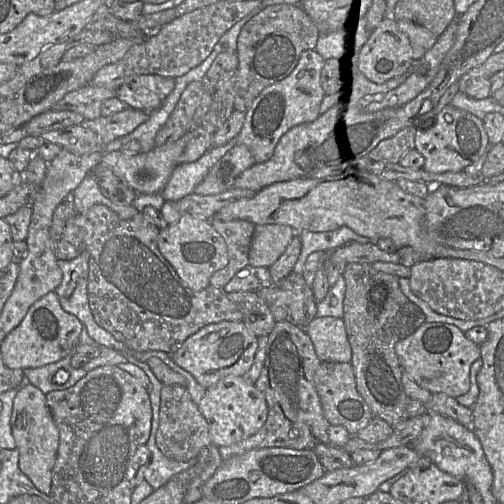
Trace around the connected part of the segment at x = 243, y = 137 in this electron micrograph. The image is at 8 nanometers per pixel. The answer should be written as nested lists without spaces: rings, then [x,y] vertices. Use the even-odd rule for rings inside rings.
[[[315,49],[303,51],[293,71],[284,79],[264,88],[253,101],[236,139],[239,144],[248,147],[256,163],[265,162],[273,156],[276,145],[287,131],[312,122],[320,115],[319,108],[325,95],[320,83],[323,65],[324,59]]]

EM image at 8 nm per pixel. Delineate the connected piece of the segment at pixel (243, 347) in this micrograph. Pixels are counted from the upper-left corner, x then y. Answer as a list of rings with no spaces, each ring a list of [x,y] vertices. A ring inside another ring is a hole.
[[[222,321],[204,326],[189,336],[171,357],[206,389],[226,376],[243,376],[248,372],[257,346],[258,337],[248,330],[244,321]]]

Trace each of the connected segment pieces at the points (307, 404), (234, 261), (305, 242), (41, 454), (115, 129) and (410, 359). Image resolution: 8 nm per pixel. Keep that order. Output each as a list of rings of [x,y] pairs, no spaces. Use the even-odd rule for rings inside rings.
[[[291,320],[276,322],[268,334],[264,365],[254,384],[265,396],[267,419],[250,437],[229,446],[218,447],[222,460],[253,449],[291,448],[313,451],[326,472],[352,467],[354,464],[350,455],[342,448],[333,446],[328,438],[330,424],[324,417],[314,384],[314,375],[320,363],[305,329]]]
[[[217,217],[210,219],[213,227],[226,242],[228,250],[227,265],[213,273],[210,285],[224,286],[249,264],[249,252],[256,225],[248,220],[235,219],[222,221]]]
[[[342,226],[332,231],[312,232],[312,231],[295,231],[301,239],[301,252],[294,266],[293,271],[302,274],[308,256],[317,251],[332,252],[349,243],[368,243],[371,240],[355,233],[352,229]]]
[[[31,383],[19,390],[14,398],[11,429],[19,452],[20,470],[39,491],[49,495],[59,445],[59,431],[47,405],[46,395]]]
[[[127,107],[110,116],[85,120],[82,125],[94,131],[104,144],[108,144],[133,132],[147,120],[148,114],[142,110]]]
[[[425,322],[413,334],[395,345],[403,371],[431,394],[443,393],[452,398],[464,395],[470,388],[470,368],[480,358],[480,346],[465,337],[455,325]]]

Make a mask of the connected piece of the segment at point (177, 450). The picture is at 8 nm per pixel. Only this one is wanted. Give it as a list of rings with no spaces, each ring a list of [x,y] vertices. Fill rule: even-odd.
[[[163,385],[161,389],[159,424],[156,432],[156,445],[167,458],[176,461],[190,461],[196,459],[200,451],[211,445],[209,428],[202,416],[198,405],[195,404],[186,389],[179,385]]]

